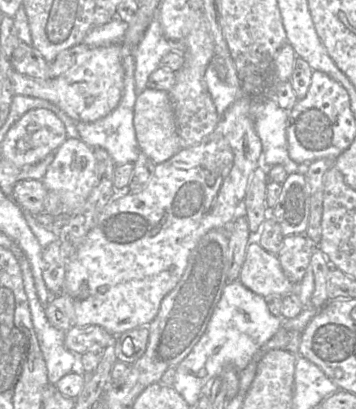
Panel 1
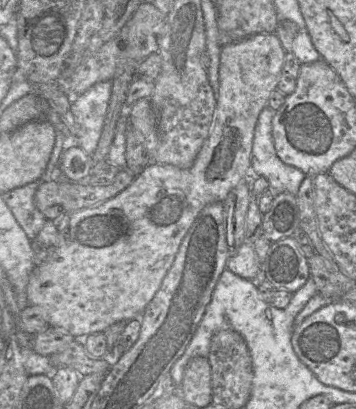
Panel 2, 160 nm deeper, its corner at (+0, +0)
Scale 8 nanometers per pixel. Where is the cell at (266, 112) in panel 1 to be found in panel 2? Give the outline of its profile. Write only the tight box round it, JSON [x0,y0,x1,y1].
[251,106,306,195]

